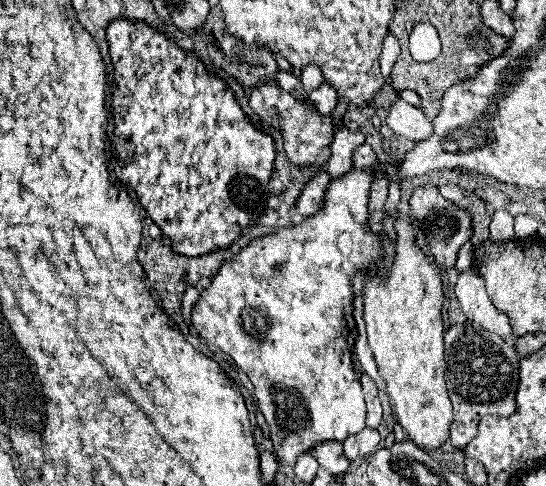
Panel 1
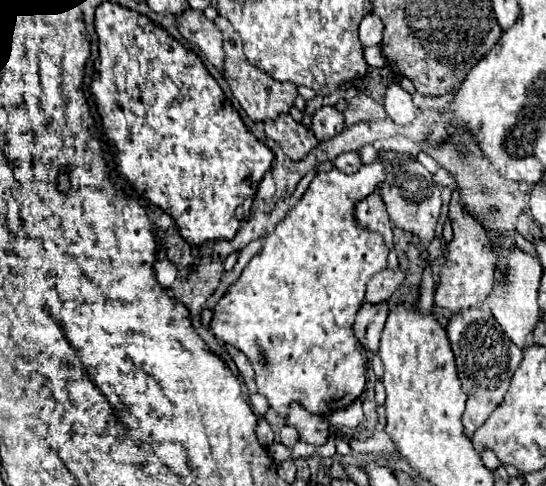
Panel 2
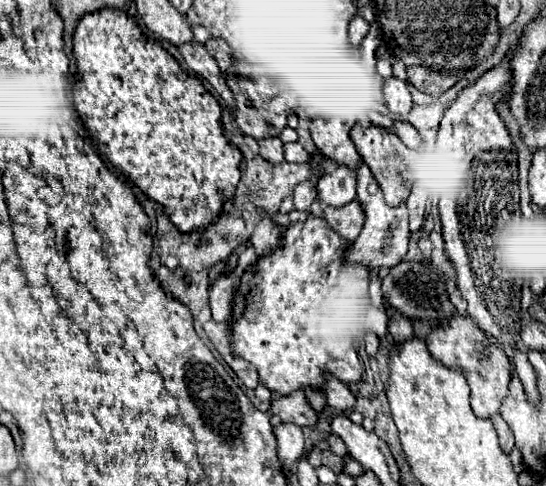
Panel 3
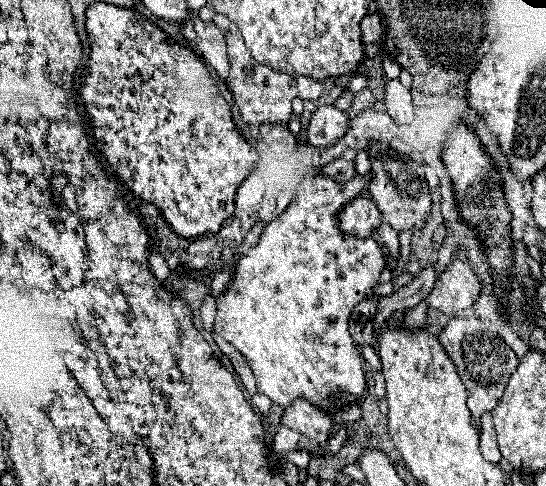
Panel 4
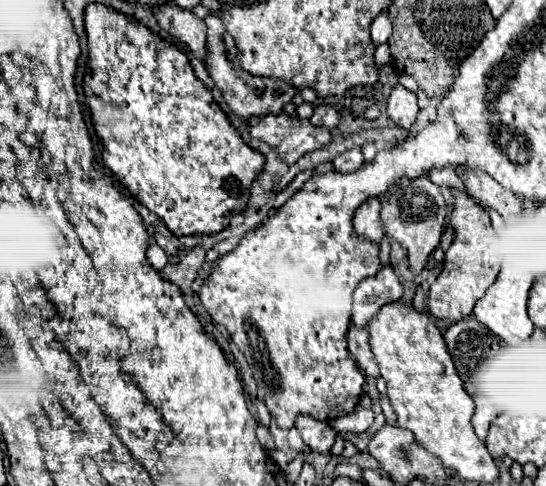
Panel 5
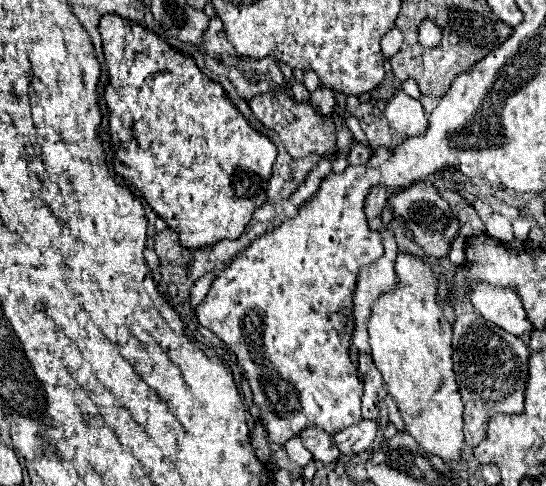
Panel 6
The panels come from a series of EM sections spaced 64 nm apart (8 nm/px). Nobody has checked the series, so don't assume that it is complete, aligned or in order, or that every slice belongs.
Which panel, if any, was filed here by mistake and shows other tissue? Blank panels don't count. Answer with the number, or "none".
none

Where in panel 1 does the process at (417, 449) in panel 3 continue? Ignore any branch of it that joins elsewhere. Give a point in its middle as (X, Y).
(404, 320)

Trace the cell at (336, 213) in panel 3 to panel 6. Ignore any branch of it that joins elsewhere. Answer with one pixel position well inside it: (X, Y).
(375, 202)

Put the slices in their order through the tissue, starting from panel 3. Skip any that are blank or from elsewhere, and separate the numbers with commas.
3, 4, 2, 5, 6, 1

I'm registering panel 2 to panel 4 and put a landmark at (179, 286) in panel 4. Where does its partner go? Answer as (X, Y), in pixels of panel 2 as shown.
(184, 292)

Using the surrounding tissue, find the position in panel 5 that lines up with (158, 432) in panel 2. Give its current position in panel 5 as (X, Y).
(167, 445)

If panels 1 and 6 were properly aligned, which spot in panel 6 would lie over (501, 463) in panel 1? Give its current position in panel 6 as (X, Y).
(517, 466)

